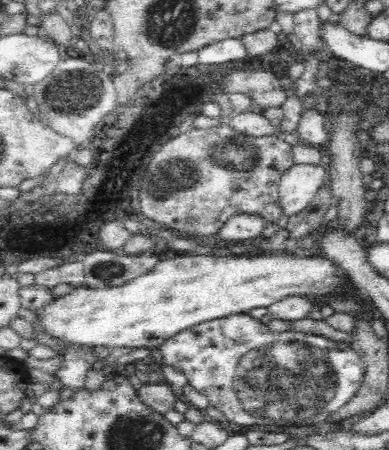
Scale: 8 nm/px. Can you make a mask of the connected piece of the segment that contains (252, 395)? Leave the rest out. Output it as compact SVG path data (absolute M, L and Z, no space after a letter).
M235 313L232 316L220 317L218 320L203 321L202 324L196 324L192 328L182 329L178 334L165 340L159 350L164 356L164 366L171 366L180 373L183 373L188 384L196 389L200 394L206 396L209 406L217 408L226 416L226 420L238 424L238 426L252 426L252 424L270 424L300 426L310 423L319 423L326 421L330 415L334 414L344 404L348 403L350 398L357 394L362 385L366 366L364 361L358 356L357 352L348 343L342 341L328 340L325 336L318 336L314 333L298 332L288 330L288 332L272 332L266 324L258 322L247 313Z

